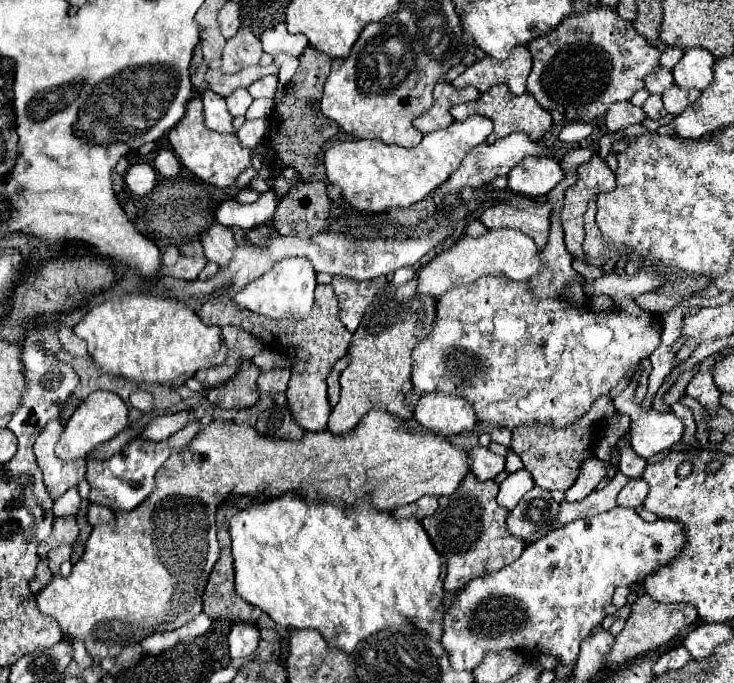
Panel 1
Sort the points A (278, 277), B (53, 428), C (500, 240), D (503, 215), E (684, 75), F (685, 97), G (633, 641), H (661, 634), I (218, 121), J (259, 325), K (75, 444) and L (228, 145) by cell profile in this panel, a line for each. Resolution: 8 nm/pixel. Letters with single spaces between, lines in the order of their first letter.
A
B
C
D
E
F
G H
I
J
K
L

